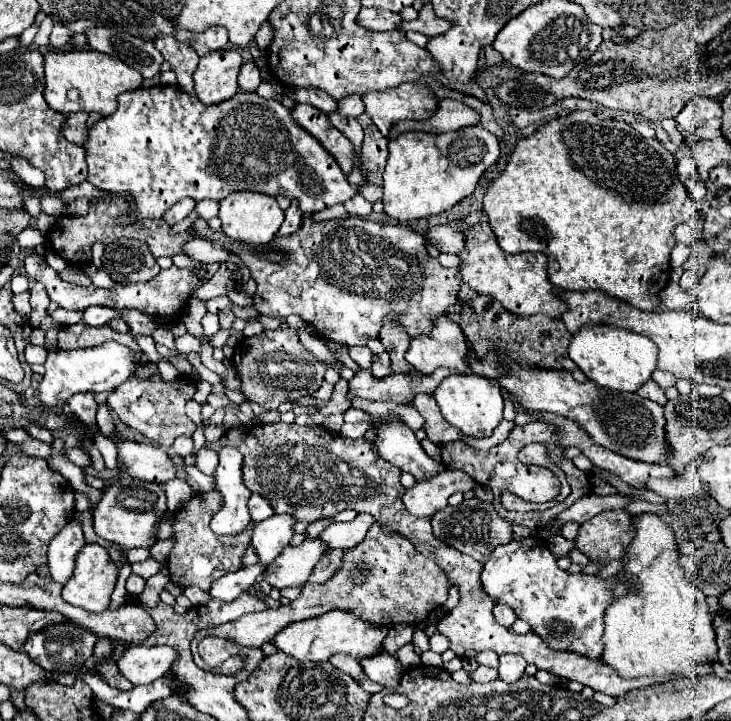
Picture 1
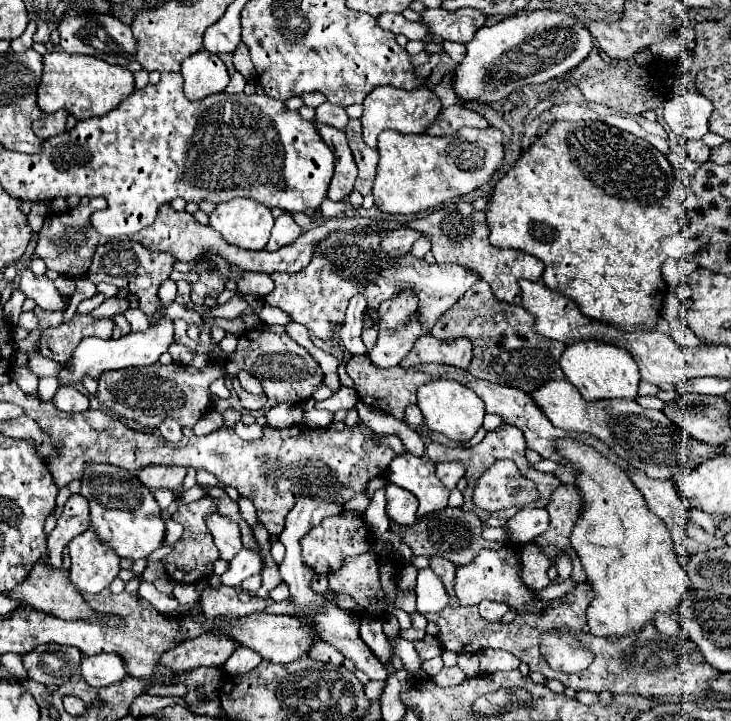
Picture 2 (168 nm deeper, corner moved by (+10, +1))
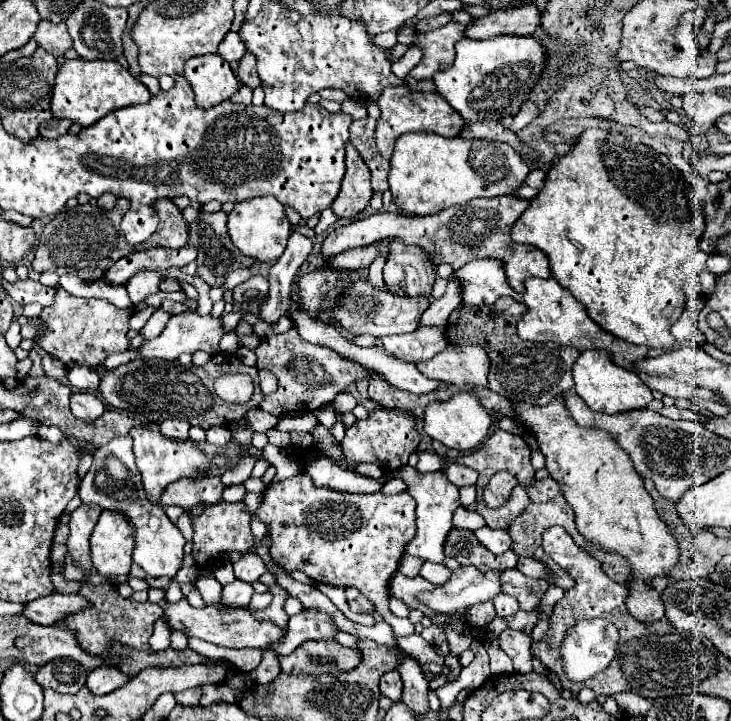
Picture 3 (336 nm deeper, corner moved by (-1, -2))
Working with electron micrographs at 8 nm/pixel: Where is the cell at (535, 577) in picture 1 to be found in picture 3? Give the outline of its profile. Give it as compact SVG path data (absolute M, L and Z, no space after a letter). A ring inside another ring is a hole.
M474 566L452 570L450 580L434 592L420 592L418 600L442 614L468 612L472 606L492 600L502 592L500 570L480 572Z

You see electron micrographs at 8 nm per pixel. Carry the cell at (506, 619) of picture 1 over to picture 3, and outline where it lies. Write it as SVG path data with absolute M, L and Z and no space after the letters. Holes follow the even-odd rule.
M498 594L492 602L494 602L494 608L496 608L496 616L500 616L500 618L514 616L514 614L520 610L516 598L506 596L506 594Z

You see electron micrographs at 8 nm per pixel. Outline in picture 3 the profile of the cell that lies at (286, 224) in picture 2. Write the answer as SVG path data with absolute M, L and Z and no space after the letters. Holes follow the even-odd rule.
M292 232L288 238L288 246L284 250L284 254L278 258L278 262L270 268L268 272L268 282L270 282L270 292L268 292L268 300L260 306L258 316L266 322L276 322L280 316L286 314L292 298L292 290L294 290L294 280L296 280L296 272L302 266L302 262L306 260L306 256L312 250L312 240Z

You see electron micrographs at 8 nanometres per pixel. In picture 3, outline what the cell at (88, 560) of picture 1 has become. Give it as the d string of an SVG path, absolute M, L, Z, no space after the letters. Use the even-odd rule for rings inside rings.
M102 512L90 538L92 566L100 576L114 578L130 572L132 566L132 528L120 514Z

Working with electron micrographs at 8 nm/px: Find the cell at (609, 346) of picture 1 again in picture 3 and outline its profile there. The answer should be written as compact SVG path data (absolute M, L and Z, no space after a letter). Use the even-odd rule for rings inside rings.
M584 350L574 362L572 374L574 374L576 394L592 410L598 410L598 412L616 414L616 412L628 412L634 408L638 410L638 408L646 408L646 404L652 400L652 390L648 388L648 384L638 374L616 366L606 350Z

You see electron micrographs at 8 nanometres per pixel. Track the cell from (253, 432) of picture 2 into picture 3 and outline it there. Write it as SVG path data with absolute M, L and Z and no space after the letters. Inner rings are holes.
M270 428L270 430L266 432L266 436L268 436L270 444L274 444L274 446L278 446L278 448L290 446L290 434L288 434L288 432L280 432L280 430L276 430L276 428Z

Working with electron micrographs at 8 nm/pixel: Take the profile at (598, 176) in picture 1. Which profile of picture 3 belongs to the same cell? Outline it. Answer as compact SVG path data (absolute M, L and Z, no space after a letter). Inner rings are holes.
M586 128L582 132L582 136L578 138L578 142L572 146L572 150L550 166L546 180L544 180L544 188L540 190L540 194L536 198L530 200L530 206L514 222L510 236L512 236L512 242L536 246L548 256L552 276L558 280L558 284L562 288L570 290L572 296L580 304L586 306L588 316L600 328L604 328L606 332L610 332L622 340L628 340L632 344L640 344L640 346L648 346L648 348L670 348L676 342L674 336L670 334L670 328L680 318L680 312L686 306L686 294L684 294L686 276L684 276L682 268L684 268L684 262L690 258L690 254L694 250L698 250L700 234L704 230L704 214L700 208L692 208L692 200L694 200L692 186L686 182L684 174L672 166L672 162L666 154L660 154L658 150L654 150L652 146L646 146L646 144L634 144L624 134L614 134L614 132L608 132L602 128Z

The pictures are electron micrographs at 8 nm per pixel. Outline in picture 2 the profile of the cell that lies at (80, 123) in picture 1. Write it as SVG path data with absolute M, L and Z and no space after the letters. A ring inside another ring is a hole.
M57 111L51 115L43 115L33 123L33 133L39 139L49 139L53 135L61 135L65 131L65 121L67 121L67 111Z

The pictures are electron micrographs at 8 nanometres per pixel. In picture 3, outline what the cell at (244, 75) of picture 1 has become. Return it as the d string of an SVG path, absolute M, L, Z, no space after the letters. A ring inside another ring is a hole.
M242 84L240 90L230 98L232 102L238 102L238 104L252 104L252 88Z

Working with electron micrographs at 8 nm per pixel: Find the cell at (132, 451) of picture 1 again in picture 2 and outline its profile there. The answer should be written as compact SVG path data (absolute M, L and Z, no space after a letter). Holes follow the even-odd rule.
M145 467L137 471L137 477L145 487L169 491L175 491L183 483L185 475L187 471L183 467Z

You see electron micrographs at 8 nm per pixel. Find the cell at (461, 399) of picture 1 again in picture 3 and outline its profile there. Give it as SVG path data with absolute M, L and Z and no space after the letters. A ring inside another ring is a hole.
M468 390L456 392L450 400L444 400L444 402L430 402L424 410L424 432L430 438L440 440L444 446L458 448L462 452L480 446L488 436L490 426L492 426L492 420L484 410L484 406L480 404L480 398L476 396L476 392L468 392Z

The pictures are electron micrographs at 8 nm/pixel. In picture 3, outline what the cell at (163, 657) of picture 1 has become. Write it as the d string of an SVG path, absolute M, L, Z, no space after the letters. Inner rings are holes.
M104 664L104 666L100 666L88 674L86 686L90 688L92 694L104 696L104 694L110 694L112 690L122 688L126 682L128 682L126 674L122 674L116 666Z

